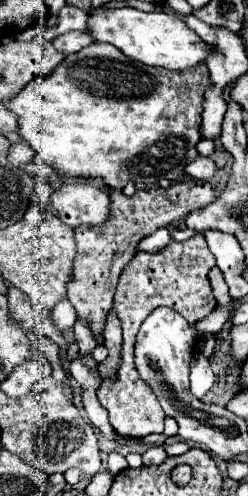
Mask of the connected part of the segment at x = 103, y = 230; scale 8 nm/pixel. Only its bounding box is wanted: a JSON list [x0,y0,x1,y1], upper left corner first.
[67,181,217,339]

